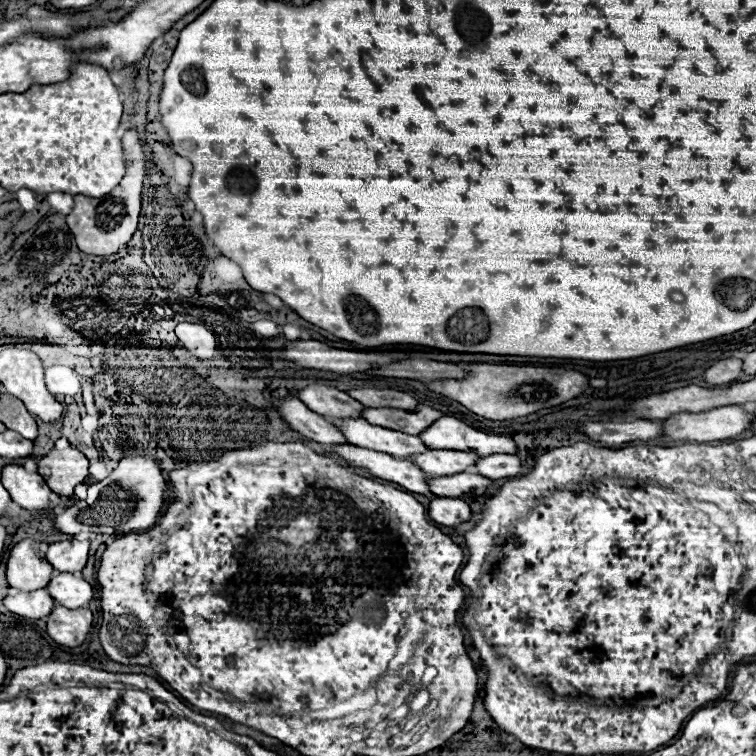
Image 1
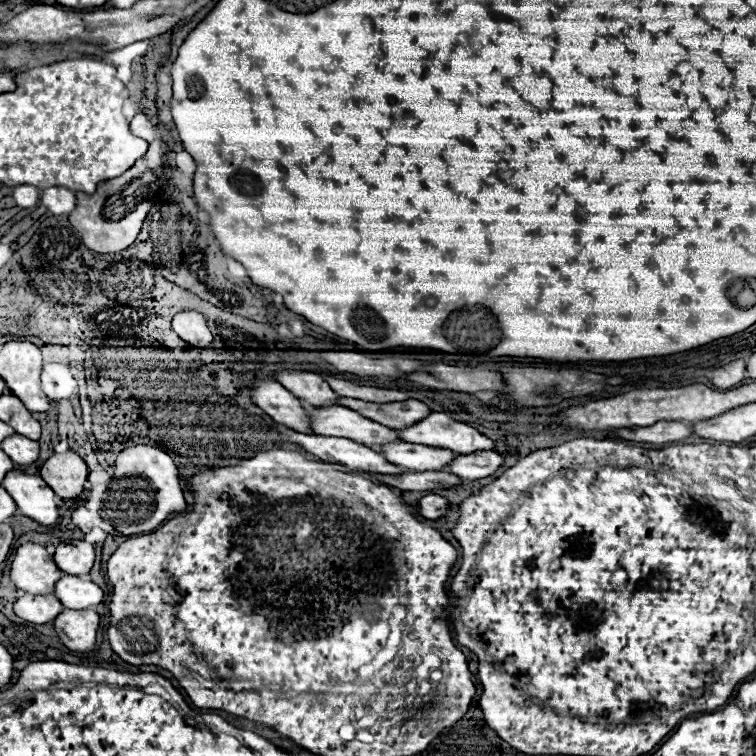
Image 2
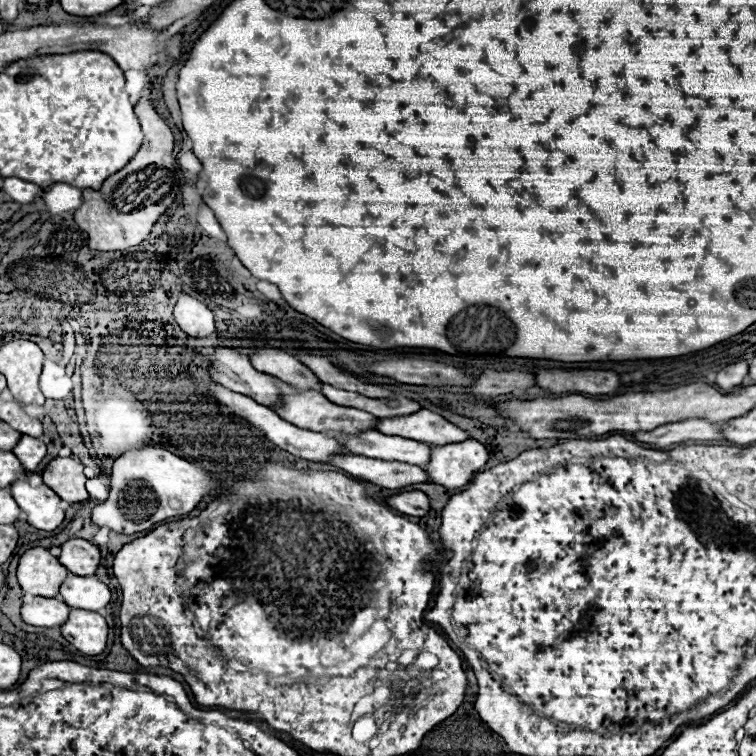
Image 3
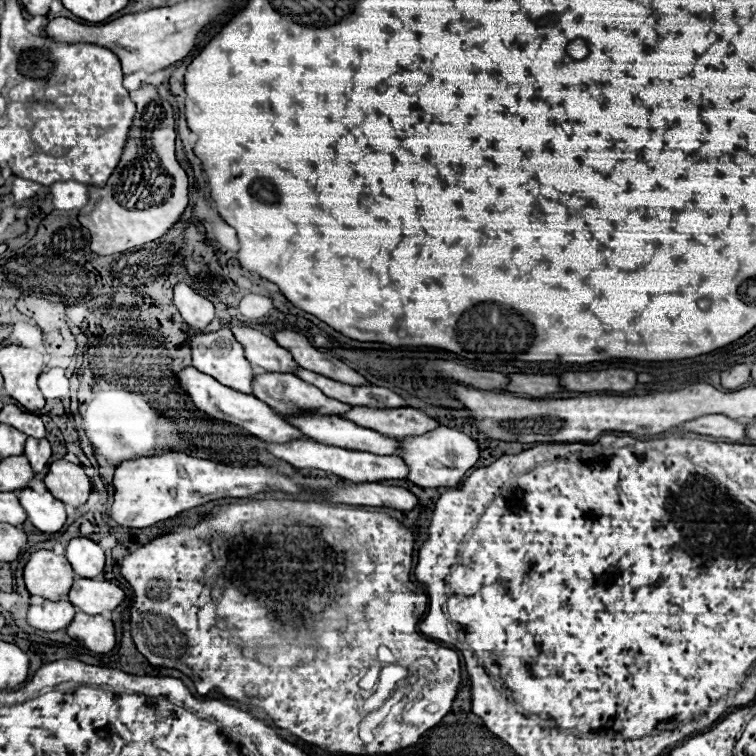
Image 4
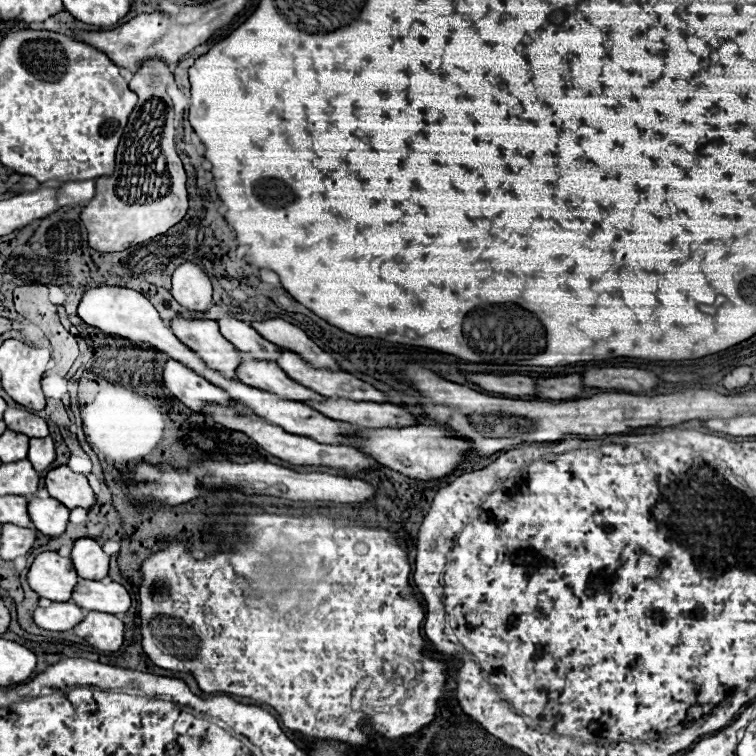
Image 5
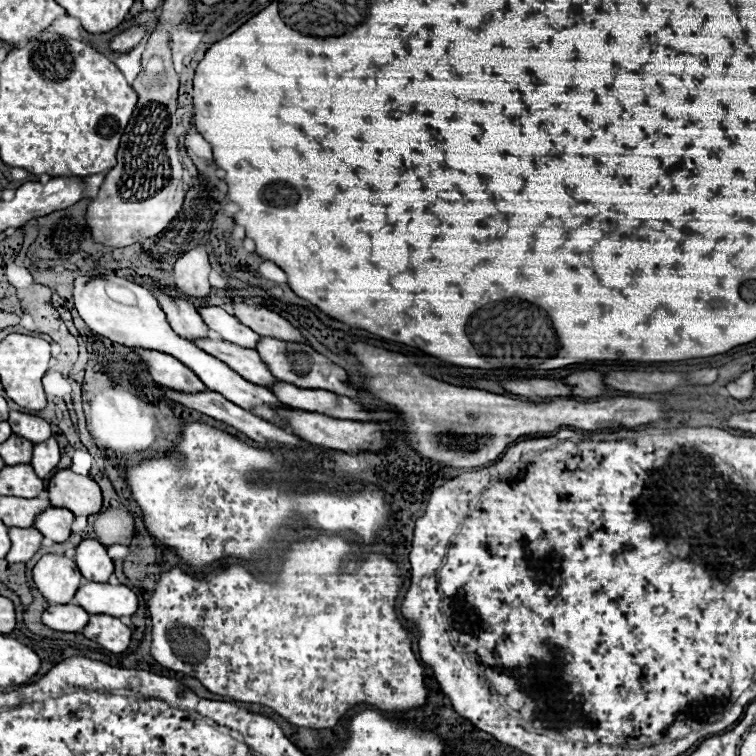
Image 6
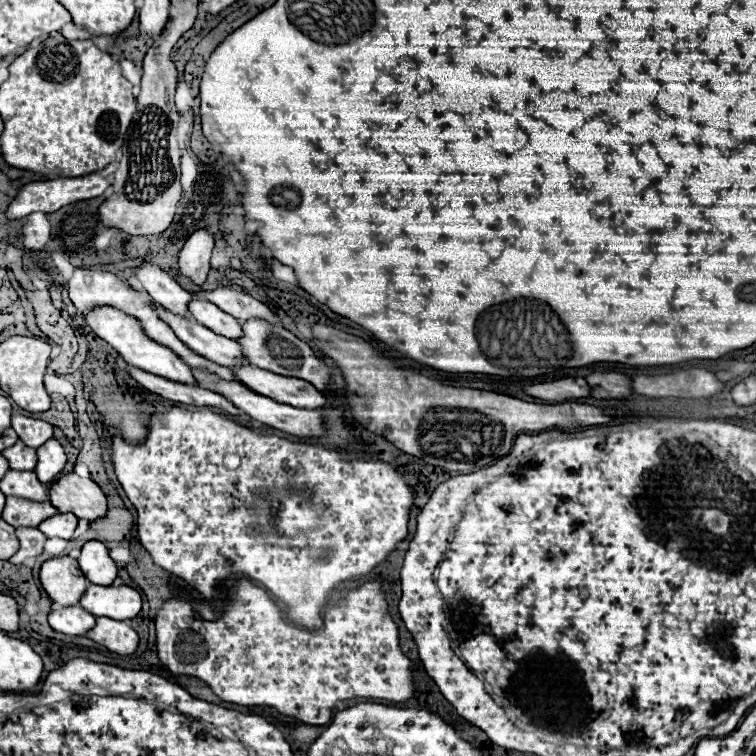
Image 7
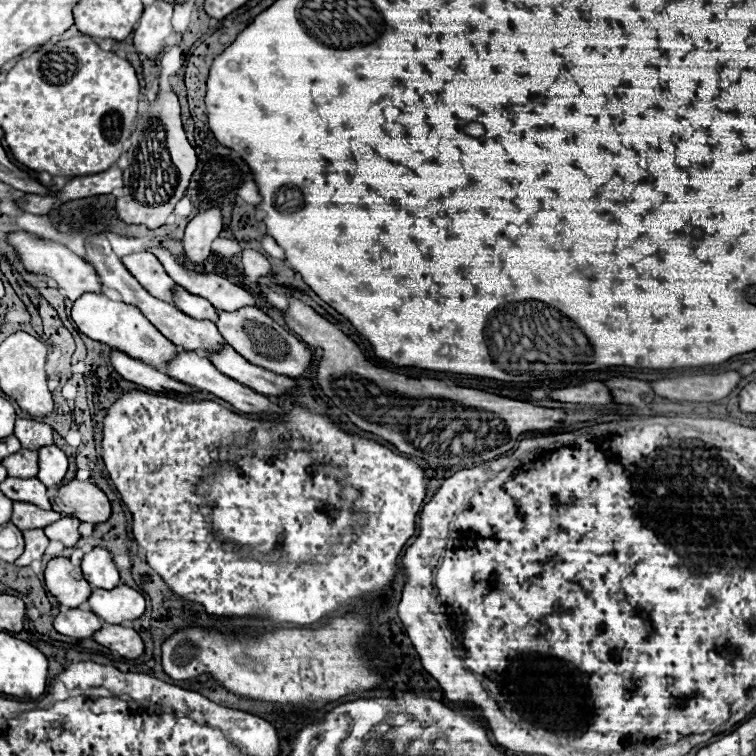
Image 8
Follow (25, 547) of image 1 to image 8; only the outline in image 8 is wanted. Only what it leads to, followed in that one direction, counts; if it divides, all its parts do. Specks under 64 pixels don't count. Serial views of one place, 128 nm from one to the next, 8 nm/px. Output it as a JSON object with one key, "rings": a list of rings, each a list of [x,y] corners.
{"rings":[[[68,558],[50,560],[44,572],[44,582],[50,594],[68,608],[78,608],[92,594],[92,586],[84,580],[80,568],[72,566]]]}

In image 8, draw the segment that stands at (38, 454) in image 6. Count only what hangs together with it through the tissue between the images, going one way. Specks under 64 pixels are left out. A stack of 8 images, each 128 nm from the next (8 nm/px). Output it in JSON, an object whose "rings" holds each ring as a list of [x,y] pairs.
{"rings":[[[54,444],[46,446],[46,448],[40,448],[38,454],[40,454],[40,460],[38,460],[38,464],[40,464],[38,480],[42,484],[46,484],[48,488],[60,484],[64,474],[66,474],[66,470],[68,470],[66,454],[60,448],[56,448]]]}

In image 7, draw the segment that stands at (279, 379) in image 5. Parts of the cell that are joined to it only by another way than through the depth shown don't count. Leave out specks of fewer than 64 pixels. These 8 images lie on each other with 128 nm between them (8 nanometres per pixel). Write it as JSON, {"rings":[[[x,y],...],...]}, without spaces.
{"rings":[[[154,306],[154,310],[160,316],[160,320],[164,320],[176,332],[176,336],[188,348],[192,348],[192,352],[196,352],[220,366],[232,366],[232,364],[246,362],[246,356],[240,352],[238,342],[234,342],[226,336],[220,336],[220,334],[208,330],[206,326],[192,322],[190,318],[176,316],[162,306]]]}

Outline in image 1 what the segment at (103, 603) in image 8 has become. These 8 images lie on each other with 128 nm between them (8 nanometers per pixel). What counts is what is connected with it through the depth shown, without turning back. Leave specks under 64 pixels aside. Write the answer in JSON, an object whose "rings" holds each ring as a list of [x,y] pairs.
{"rings":[[[58,572],[50,580],[46,590],[52,594],[56,604],[66,606],[70,610],[84,608],[94,598],[94,588],[84,578],[68,572]]]}

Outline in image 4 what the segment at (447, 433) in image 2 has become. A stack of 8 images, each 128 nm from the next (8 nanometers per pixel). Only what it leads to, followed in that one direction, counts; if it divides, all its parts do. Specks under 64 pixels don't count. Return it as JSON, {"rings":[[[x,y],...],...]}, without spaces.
{"rings":[[[352,406],[348,412],[340,416],[390,438],[418,436],[440,426],[434,418],[426,416],[424,412],[416,408],[380,408],[378,410],[368,406]]]}

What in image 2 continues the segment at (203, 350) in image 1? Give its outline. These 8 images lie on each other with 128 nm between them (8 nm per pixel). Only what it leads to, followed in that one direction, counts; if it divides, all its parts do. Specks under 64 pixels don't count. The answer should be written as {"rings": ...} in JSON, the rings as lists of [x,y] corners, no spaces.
{"rings":[[[184,310],[178,312],[172,318],[172,330],[186,340],[190,346],[198,346],[198,348],[208,348],[212,344],[212,332],[206,324],[204,314],[196,312],[196,310]]]}

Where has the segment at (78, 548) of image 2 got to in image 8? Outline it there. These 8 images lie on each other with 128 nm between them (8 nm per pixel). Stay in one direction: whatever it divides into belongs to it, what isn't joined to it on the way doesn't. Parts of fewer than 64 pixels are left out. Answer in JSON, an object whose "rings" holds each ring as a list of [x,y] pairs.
{"rings":[[[96,546],[90,554],[84,554],[82,572],[84,572],[84,578],[94,588],[112,590],[114,586],[118,586],[118,580],[120,580],[110,552],[100,546]]]}

